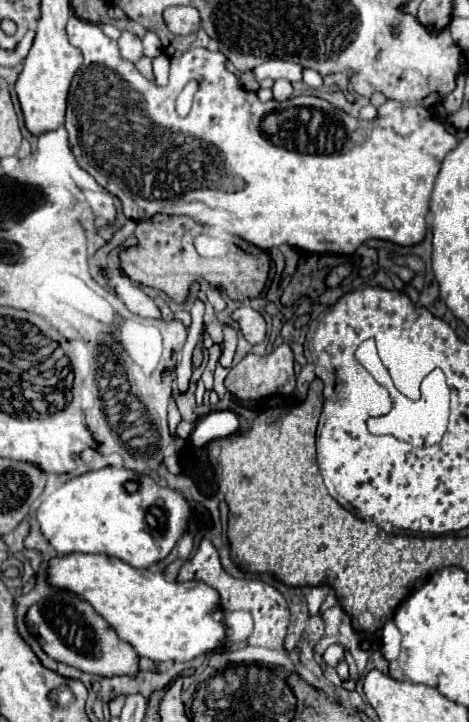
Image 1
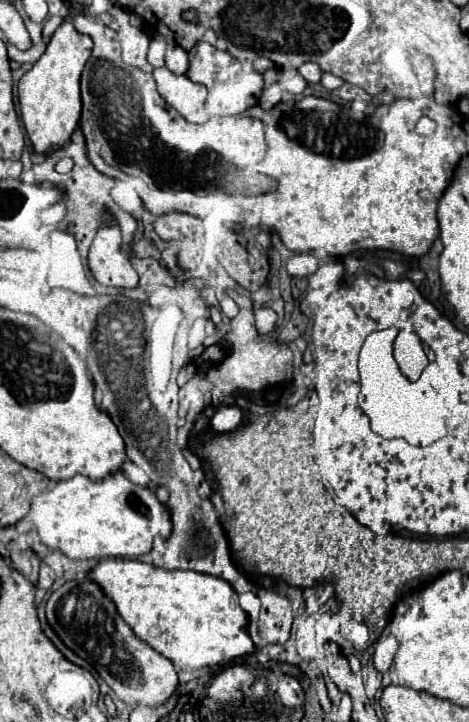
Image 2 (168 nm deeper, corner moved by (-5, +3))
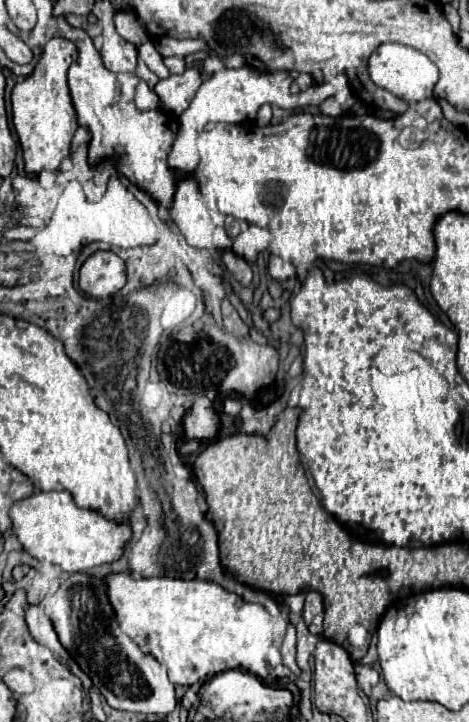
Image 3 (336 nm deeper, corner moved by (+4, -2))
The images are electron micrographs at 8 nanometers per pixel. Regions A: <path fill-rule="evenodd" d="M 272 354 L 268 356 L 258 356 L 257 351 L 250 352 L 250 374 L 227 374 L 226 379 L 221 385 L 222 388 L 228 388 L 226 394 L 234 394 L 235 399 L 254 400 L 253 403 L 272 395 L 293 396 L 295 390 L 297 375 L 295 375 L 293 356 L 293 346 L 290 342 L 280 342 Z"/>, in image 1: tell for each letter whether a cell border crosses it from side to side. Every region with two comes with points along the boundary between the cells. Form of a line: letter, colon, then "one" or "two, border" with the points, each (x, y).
A: one

